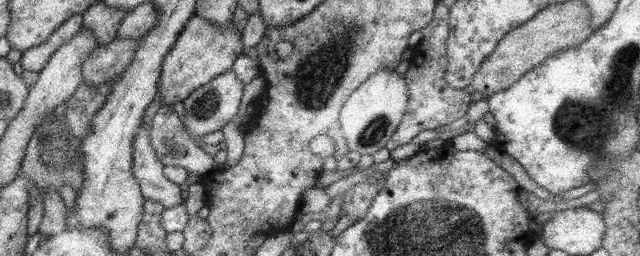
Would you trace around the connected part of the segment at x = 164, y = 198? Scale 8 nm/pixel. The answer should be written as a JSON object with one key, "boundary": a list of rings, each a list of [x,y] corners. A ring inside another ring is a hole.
{"boundary":[[[141,117],[141,125],[139,129],[135,129],[131,141],[131,172],[145,199],[159,201],[164,208],[173,207],[184,200],[178,185],[163,176],[163,166],[149,143],[149,128],[145,127]]]}

